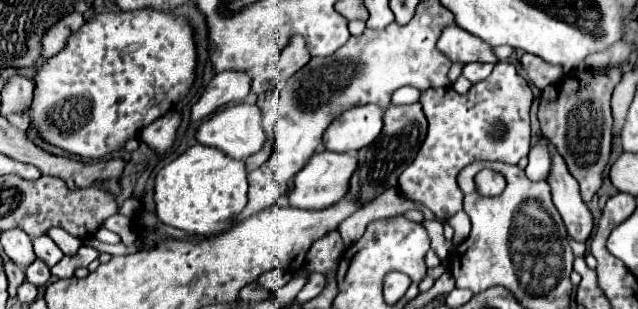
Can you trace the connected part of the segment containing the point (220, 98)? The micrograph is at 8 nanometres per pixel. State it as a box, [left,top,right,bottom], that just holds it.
[191,71,251,121]

